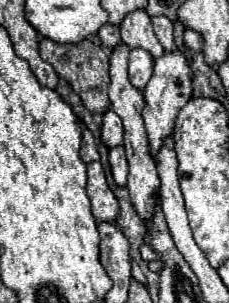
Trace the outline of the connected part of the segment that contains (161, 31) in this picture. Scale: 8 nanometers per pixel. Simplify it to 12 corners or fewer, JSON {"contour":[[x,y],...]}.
{"contour":[[152,17],[164,49],[176,49],[174,25],[168,17]]}

